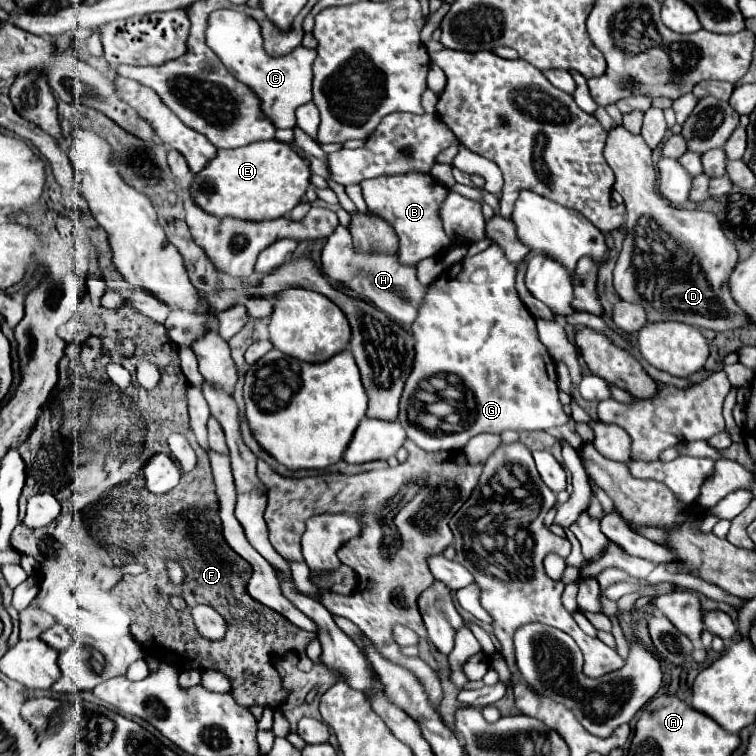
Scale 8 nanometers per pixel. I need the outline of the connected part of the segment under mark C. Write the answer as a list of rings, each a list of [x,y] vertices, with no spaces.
[[[215,10],[211,12],[207,20],[207,46],[219,56],[219,60],[225,64],[225,68],[243,84],[255,90],[255,94],[261,98],[263,112],[275,128],[295,128],[295,110],[307,102],[311,102],[311,80],[313,80],[313,62],[317,56],[317,50],[297,46],[291,54],[283,58],[271,58],[263,50],[263,38],[259,24],[235,10]]]

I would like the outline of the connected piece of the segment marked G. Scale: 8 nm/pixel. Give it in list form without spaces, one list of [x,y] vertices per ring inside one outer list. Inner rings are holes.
[[[491,242],[491,246],[485,248],[483,252],[475,256],[465,256],[461,262],[453,264],[429,286],[425,300],[419,308],[419,314],[411,324],[411,334],[415,338],[415,360],[399,404],[399,422],[405,428],[407,438],[413,440],[419,448],[429,452],[459,450],[461,446],[467,444],[469,438],[481,432],[501,434],[503,430],[517,430],[517,432],[549,430],[553,426],[565,424],[572,418],[563,411],[557,396],[559,388],[557,388],[555,360],[549,356],[547,348],[543,348],[537,336],[535,318],[529,314],[529,310],[517,296],[515,274],[517,274],[515,264],[507,260],[499,244]],[[435,374],[457,374],[457,378],[461,380],[461,392],[465,396],[463,402],[467,404],[467,424],[459,428],[459,432],[451,432],[451,434],[443,432],[441,436],[433,436],[409,424],[407,408],[413,392],[417,390],[421,380],[431,378]]]

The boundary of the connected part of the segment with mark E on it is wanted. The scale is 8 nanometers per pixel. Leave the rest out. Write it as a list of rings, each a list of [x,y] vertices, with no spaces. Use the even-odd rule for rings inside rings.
[[[261,140],[253,142],[235,150],[219,150],[217,156],[201,170],[201,174],[195,174],[189,192],[191,198],[203,208],[209,210],[215,216],[235,216],[243,220],[271,220],[279,216],[287,216],[303,198],[311,184],[311,168],[309,160],[299,156],[295,152],[295,144],[279,142],[279,140]]]

